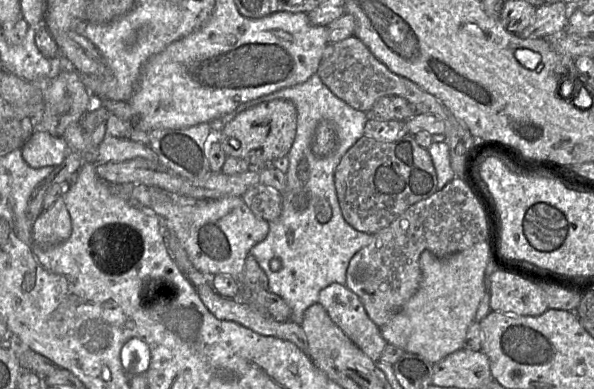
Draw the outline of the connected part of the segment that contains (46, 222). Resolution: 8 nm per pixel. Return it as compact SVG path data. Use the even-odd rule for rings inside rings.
M59 198L50 209L43 211L33 221L32 239L38 246L52 247L66 241L71 234L71 230L71 219L65 202L63 202L63 198Z

